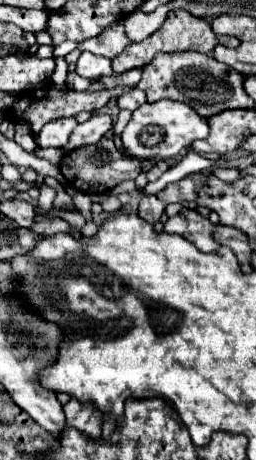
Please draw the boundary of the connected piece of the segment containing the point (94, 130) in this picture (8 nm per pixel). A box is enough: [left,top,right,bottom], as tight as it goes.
[68,113,112,151]

